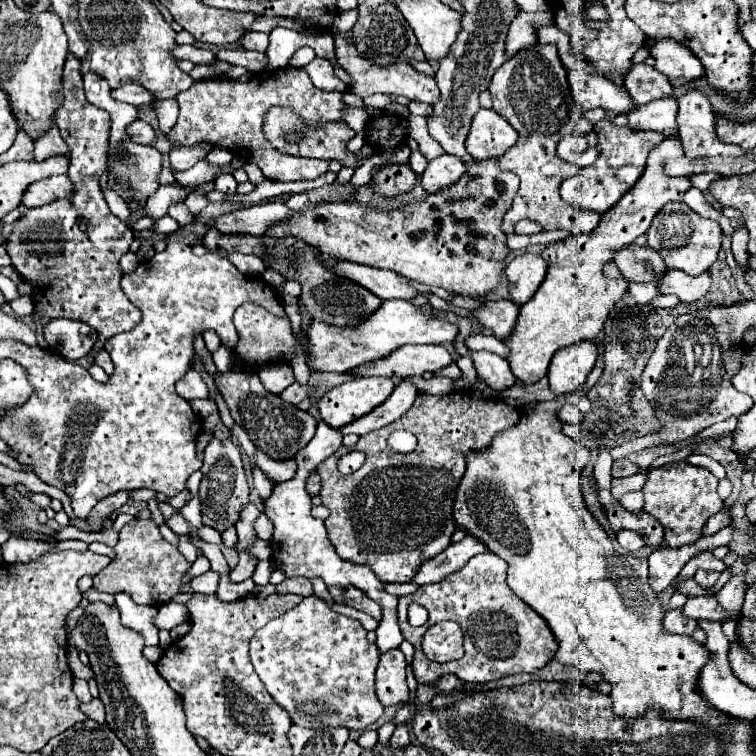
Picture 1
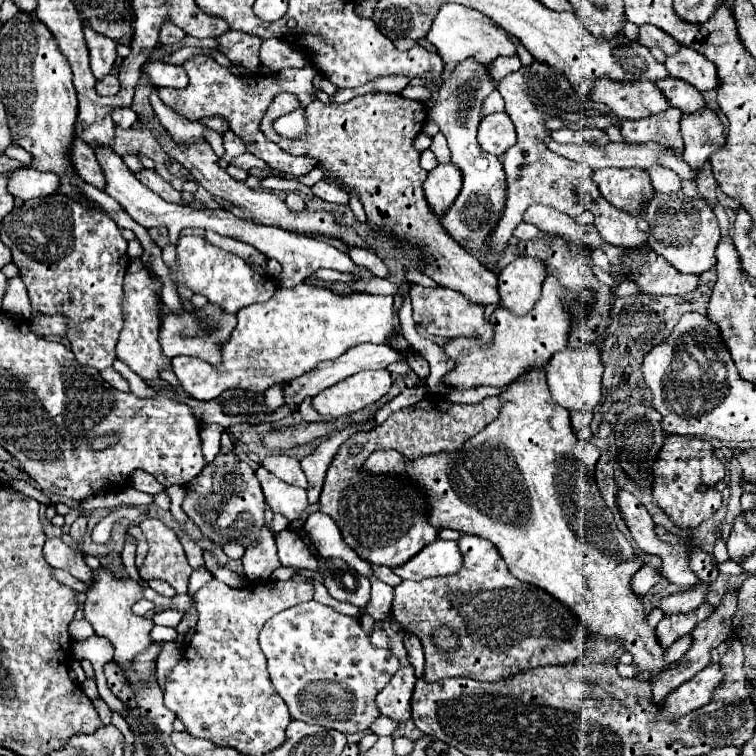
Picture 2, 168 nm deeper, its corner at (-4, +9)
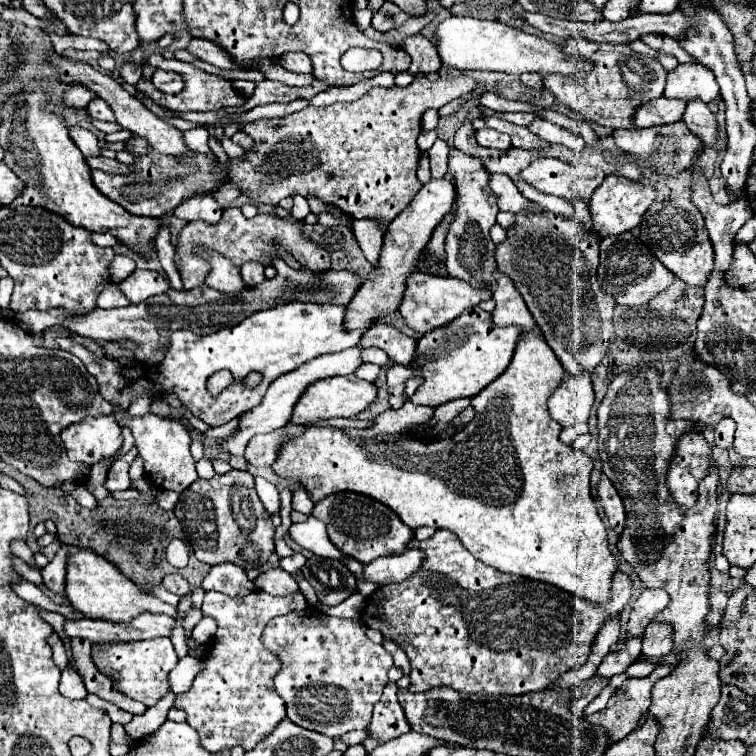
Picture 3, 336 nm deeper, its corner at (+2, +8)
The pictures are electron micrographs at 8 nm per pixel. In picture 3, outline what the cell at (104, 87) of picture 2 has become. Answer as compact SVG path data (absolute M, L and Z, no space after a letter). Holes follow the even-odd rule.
M71 85L63 97L63 103L69 107L87 107L91 99L95 99L97 93L83 87L83 85Z

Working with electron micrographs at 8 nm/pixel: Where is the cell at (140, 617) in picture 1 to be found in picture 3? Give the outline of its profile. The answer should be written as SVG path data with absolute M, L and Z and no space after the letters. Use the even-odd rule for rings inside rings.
M169 691L167 695L161 697L161 701L157 701L155 707L147 709L143 715L137 715L135 717L137 721L131 721L133 727L125 727L125 731L129 733L129 737L143 739L143 737L155 733L167 721L167 711L171 709L173 699L175 699L175 695Z

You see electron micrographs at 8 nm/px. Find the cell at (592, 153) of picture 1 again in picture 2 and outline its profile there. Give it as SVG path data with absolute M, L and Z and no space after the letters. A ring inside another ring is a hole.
M669 108L657 116L649 116L641 120L623 120L621 132L629 144L655 142L661 146L669 146L675 152L683 152L679 122L681 122L681 110Z

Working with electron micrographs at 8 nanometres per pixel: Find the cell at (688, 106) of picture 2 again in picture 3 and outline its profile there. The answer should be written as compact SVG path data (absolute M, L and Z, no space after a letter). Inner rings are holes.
M701 99L687 101L683 123L689 127L689 131L699 135L703 145L711 145L715 141L715 135L717 135L715 115L709 111L709 107Z

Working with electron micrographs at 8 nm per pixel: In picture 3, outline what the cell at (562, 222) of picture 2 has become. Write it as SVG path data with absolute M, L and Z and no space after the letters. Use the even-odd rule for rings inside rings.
M493 175L489 187L497 195L497 203L499 203L501 211L511 211L515 215L517 213L525 213L525 211L529 211L529 213L543 213L543 209L537 203L525 199L519 193L517 185L507 175Z

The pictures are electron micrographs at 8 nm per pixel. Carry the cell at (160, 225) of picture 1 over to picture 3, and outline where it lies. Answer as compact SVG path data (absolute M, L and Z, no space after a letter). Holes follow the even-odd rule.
M69 127L69 135L71 135L71 139L75 141L75 145L79 147L79 151L85 157L99 157L101 155L99 141L91 131L81 129L81 127Z

